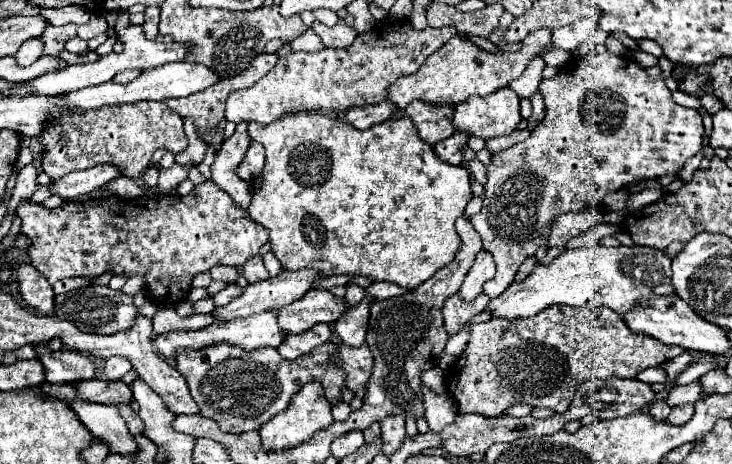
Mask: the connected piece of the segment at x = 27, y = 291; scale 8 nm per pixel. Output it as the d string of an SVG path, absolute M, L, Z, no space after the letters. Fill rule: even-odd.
M23 264L17 270L17 282L19 282L19 292L21 292L23 300L25 300L25 304L33 312L37 312L41 316L43 314L47 314L47 316L55 314L53 288L51 288L47 278L39 270L35 270L29 264Z

